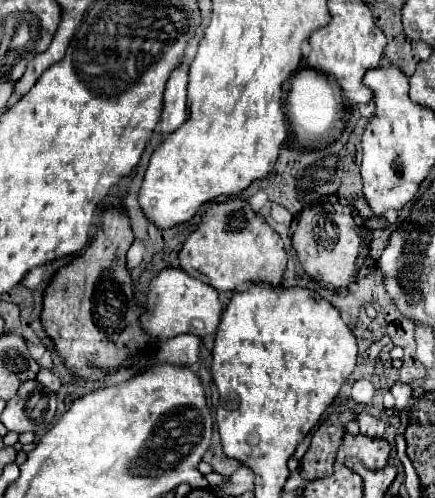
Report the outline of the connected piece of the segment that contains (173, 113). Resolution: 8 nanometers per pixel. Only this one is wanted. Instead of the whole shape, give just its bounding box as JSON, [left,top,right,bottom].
[160,62,188,138]

